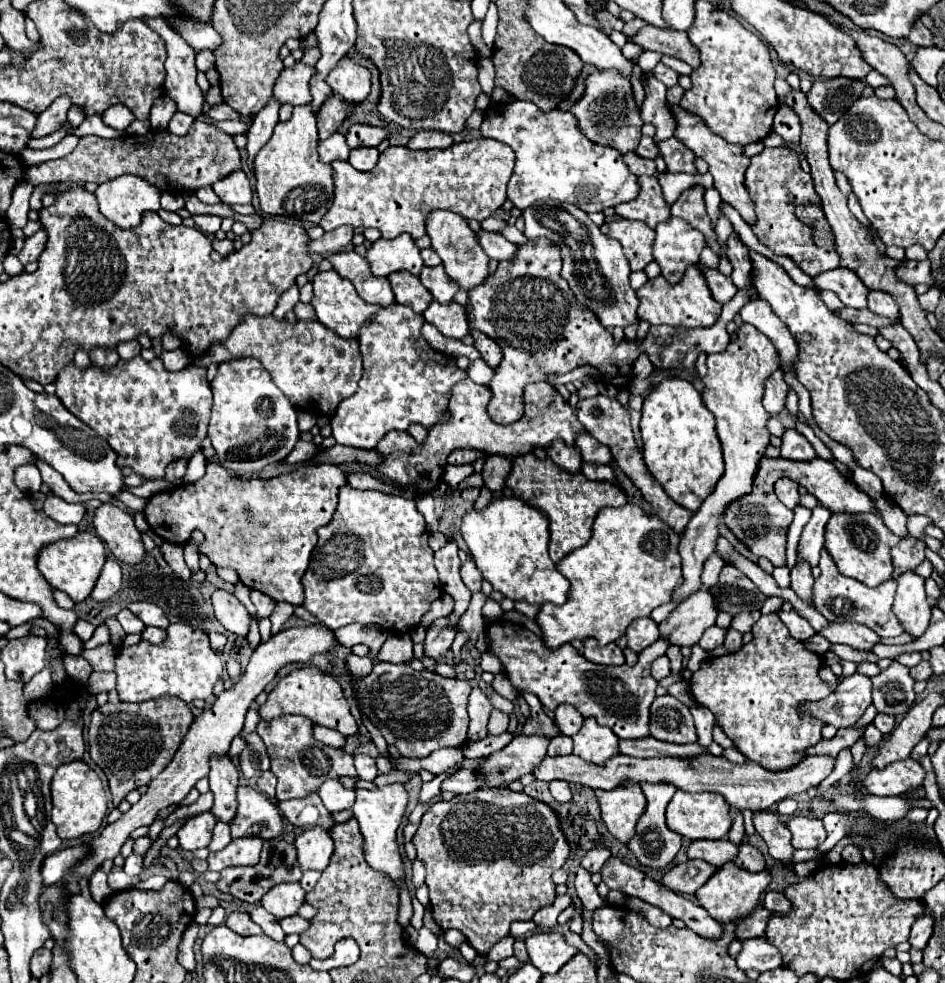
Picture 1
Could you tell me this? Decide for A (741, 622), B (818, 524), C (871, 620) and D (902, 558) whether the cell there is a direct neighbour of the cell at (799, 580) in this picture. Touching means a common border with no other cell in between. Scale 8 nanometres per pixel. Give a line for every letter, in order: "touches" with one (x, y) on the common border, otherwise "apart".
A: apart
B: touches (805, 560)
C: touches (811, 590)
D: apart

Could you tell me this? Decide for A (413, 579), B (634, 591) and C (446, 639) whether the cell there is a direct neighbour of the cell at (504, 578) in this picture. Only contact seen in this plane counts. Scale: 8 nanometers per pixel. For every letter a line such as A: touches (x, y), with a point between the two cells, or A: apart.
A: apart
B: touches (567, 591)
C: apart

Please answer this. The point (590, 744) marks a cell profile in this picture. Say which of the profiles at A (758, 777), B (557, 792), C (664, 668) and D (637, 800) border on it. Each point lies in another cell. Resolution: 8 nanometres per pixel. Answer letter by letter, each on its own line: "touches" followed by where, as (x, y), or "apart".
A: touches (592, 762)
B: apart
C: apart
D: apart

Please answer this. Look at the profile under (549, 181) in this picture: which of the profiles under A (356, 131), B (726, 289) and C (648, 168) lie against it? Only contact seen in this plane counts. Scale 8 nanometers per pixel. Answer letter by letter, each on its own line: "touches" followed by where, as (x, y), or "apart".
A: apart
B: apart
C: touches (628, 166)

